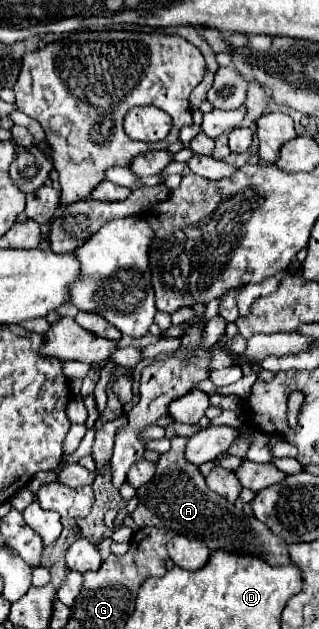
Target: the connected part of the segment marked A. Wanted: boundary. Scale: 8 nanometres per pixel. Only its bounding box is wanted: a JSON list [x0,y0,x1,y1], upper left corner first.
[132,436,290,566]

